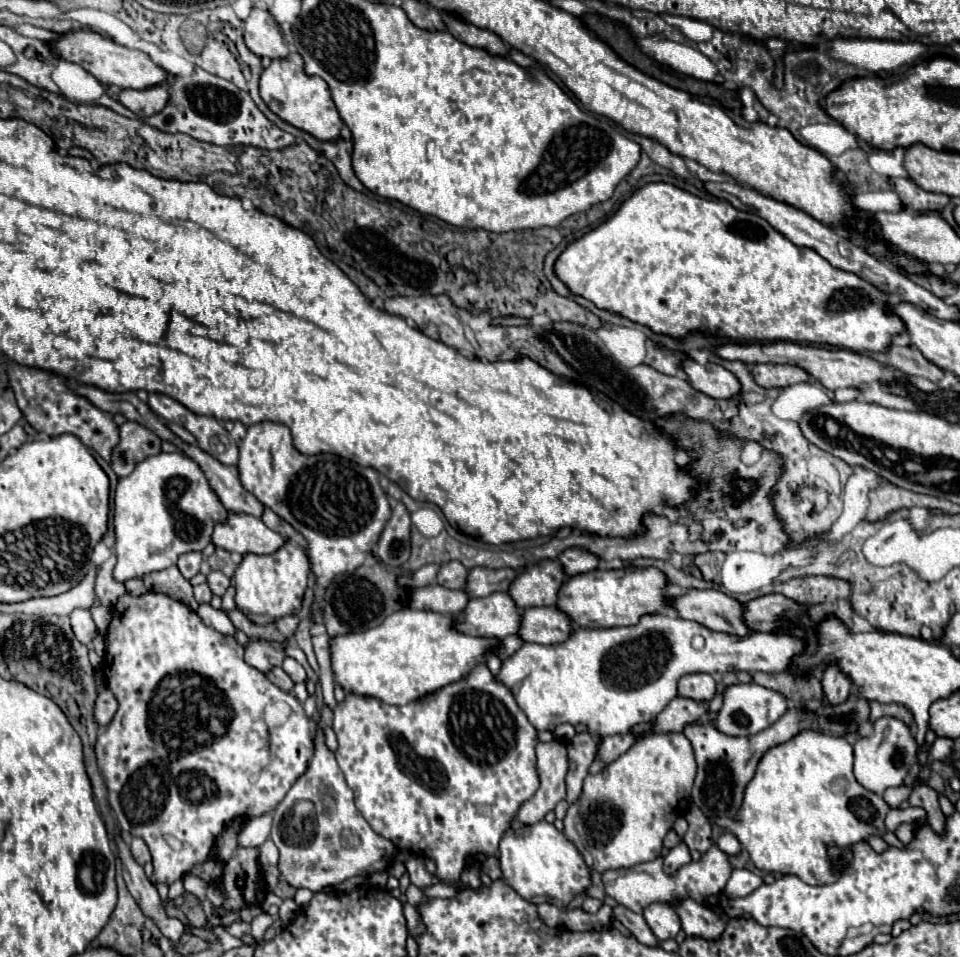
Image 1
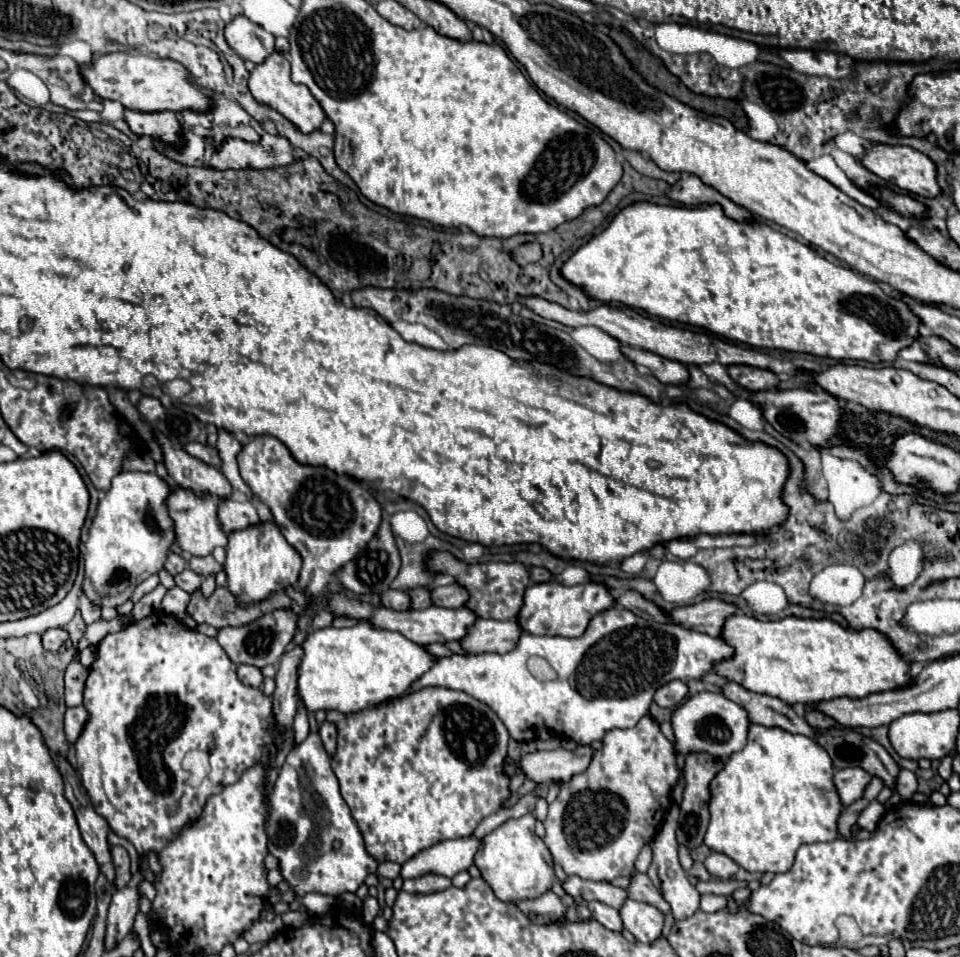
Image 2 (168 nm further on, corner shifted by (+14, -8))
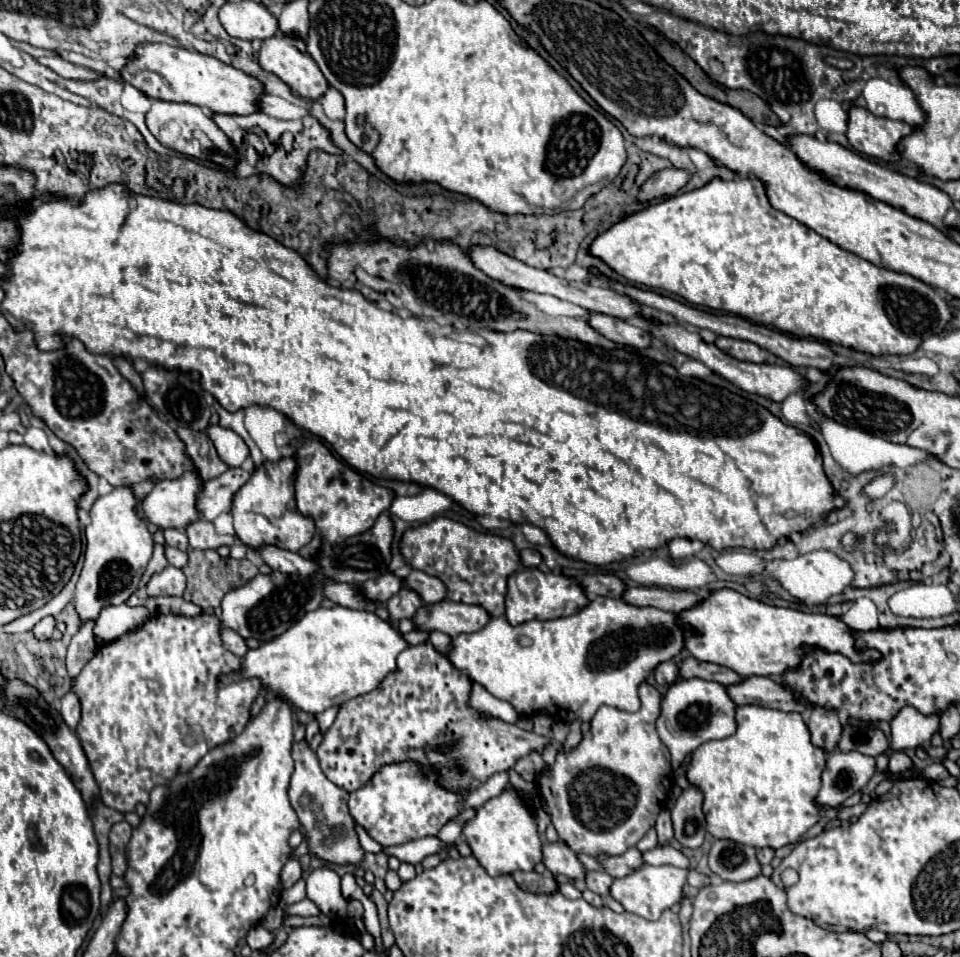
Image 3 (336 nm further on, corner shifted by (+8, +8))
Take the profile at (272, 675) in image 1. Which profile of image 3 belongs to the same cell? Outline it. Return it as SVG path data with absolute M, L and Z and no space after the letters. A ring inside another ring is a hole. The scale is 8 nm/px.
M221 626L221 640L223 640L223 646L229 650L229 652L233 652L235 656L245 656L245 652L247 652L247 644L245 644L245 640L237 634L237 632L231 632L229 628L225 628L225 626Z

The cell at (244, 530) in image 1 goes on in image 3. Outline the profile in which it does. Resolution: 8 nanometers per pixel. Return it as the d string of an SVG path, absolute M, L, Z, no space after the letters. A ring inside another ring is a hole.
M185 472L175 480L161 480L143 498L141 510L145 518L159 528L185 528L197 520L197 492L201 478L197 472Z

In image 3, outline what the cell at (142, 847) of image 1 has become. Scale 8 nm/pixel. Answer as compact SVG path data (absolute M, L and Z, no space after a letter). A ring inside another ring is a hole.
M123 820L111 826L109 832L109 854L111 854L111 864L113 864L113 874L123 876L125 872L125 846L131 838L131 826Z

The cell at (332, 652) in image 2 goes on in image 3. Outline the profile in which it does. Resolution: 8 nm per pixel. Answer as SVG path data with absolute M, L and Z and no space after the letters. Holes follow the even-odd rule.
M343 606L333 608L317 608L307 612L299 622L295 622L287 632L275 636L267 642L261 642L257 648L249 648L247 656L241 658L241 666L235 672L219 674L219 686L227 686L245 678L259 678L261 686L267 688L267 696L277 696L287 700L293 708L319 714L331 706L341 706L347 700L371 692L379 686L379 682L395 670L395 660L401 650L407 648L401 632L395 630L389 622L375 616L375 612L349 610Z

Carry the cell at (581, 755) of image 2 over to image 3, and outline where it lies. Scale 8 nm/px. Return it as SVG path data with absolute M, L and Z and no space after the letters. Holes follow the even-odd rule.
M431 642L401 652L397 668L399 672L391 672L375 692L341 704L333 726L323 734L317 748L321 770L345 792L363 788L383 764L395 764L395 760L431 764L447 788L475 790L493 774L513 768L531 750L541 752L549 744L547 736L525 732L503 720L491 720L491 716L479 716L475 708L467 708L471 696L469 676L451 668Z

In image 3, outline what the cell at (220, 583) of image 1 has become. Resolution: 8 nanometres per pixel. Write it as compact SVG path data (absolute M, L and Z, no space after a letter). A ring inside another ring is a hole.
M165 546L165 556L167 556L167 562L175 568L183 568L187 564L187 554L181 552L179 548L171 548L171 546Z

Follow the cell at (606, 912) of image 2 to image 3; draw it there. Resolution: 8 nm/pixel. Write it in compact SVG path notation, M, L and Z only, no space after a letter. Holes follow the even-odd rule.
M587 870L585 872L585 884L591 892L599 894L599 896L609 896L609 886L611 886L613 878L607 876L605 872L597 872L597 870Z

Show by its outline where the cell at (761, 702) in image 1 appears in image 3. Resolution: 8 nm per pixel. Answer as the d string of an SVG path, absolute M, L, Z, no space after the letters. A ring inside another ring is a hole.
M701 678L677 680L661 700L661 714L655 722L659 738L671 752L671 766L677 770L683 758L709 740L723 740L735 732L735 704L729 700L725 686Z

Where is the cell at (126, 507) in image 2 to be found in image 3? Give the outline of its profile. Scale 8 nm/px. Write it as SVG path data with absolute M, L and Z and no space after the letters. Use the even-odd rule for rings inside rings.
M127 486L115 488L111 494L97 498L91 508L91 524L85 528L85 564L77 580L73 598L79 622L95 622L105 606L123 604L135 590L151 560L153 538L147 530L147 522L133 510L135 496Z

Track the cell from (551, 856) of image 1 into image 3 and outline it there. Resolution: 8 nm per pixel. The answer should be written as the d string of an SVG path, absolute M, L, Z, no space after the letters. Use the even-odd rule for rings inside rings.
M503 792L475 810L475 816L463 824L463 836L473 850L473 856L487 870L489 876L511 874L517 870L533 870L541 862L541 836L537 832L531 810L521 800L519 792Z

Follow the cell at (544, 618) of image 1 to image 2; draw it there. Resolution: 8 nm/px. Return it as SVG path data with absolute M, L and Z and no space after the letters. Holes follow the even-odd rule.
M479 618L469 630L467 636L461 640L461 646L469 654L483 654L483 652L497 652L505 654L517 646L523 628L517 620L483 620Z

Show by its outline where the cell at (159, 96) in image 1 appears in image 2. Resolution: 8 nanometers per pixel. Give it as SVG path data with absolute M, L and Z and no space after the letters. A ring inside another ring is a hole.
M125 110L125 122L137 136L153 136L167 144L181 144L179 118L171 110L161 112L133 112Z

